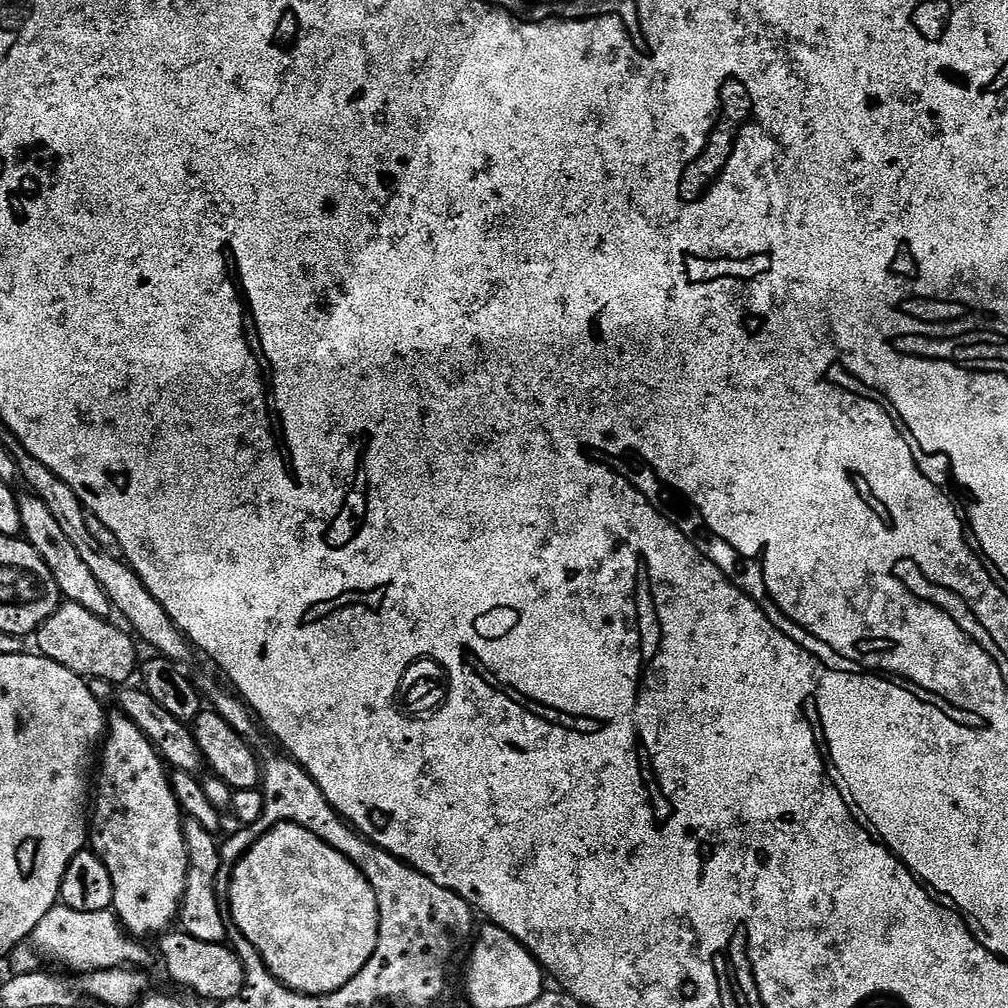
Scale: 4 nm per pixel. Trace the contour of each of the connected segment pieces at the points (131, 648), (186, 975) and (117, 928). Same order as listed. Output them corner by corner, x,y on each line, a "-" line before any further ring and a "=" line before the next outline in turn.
64,602
41,628
36,629
34,641
36,640
37,646
40,647
37,648
39,655
58,662
58,666
66,666
66,670
74,674
92,682
105,680
108,684
124,686
131,681
128,679
138,672
137,641
123,627
115,628
112,622
103,616
90,614
90,610
82,606
=
169,930
159,937
158,956
163,967
184,988
208,1000
236,1000
244,985
244,964
227,943
198,942
182,930
=
57,903
50,914
42,917
42,922
34,926
30,937
33,944
44,956
65,964
76,974
97,972
107,968
139,968
145,973
161,971
162,964
157,953
147,948
147,943
124,931
123,924
116,919
115,911
74,910
70,906

